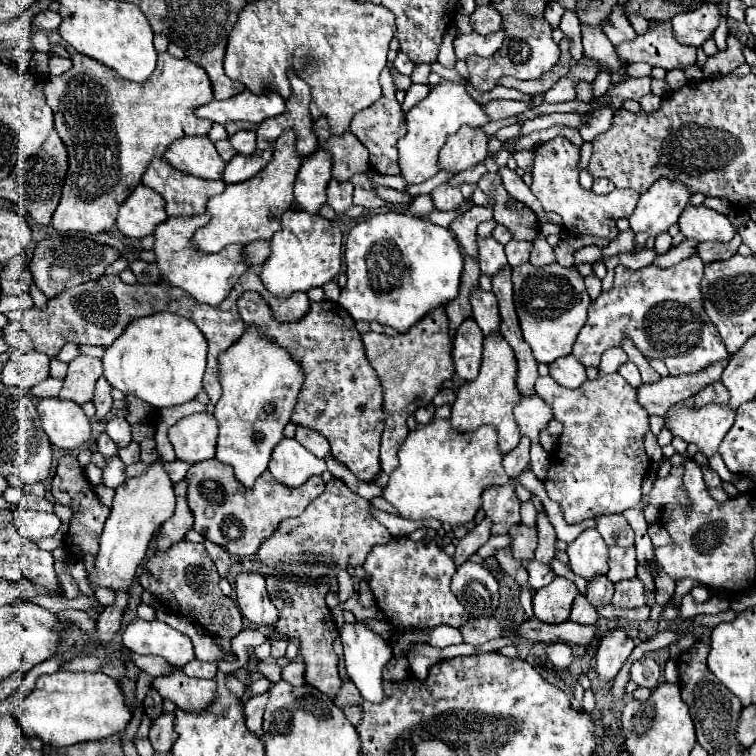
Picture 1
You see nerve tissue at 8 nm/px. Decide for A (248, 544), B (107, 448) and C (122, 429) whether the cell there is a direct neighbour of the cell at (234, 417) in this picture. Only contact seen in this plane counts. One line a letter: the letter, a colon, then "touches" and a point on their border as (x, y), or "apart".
A: touches (237, 477)
B: apart
C: apart

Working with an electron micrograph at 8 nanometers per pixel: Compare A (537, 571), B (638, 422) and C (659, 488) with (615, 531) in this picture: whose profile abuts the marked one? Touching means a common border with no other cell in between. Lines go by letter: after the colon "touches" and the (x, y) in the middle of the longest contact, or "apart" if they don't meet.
A: apart
B: touches (607, 514)
C: apart

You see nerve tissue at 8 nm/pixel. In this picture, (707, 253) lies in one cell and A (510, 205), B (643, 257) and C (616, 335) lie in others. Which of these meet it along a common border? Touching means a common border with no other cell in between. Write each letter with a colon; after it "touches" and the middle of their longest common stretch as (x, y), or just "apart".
A: apart
B: apart
C: touches (700, 258)

